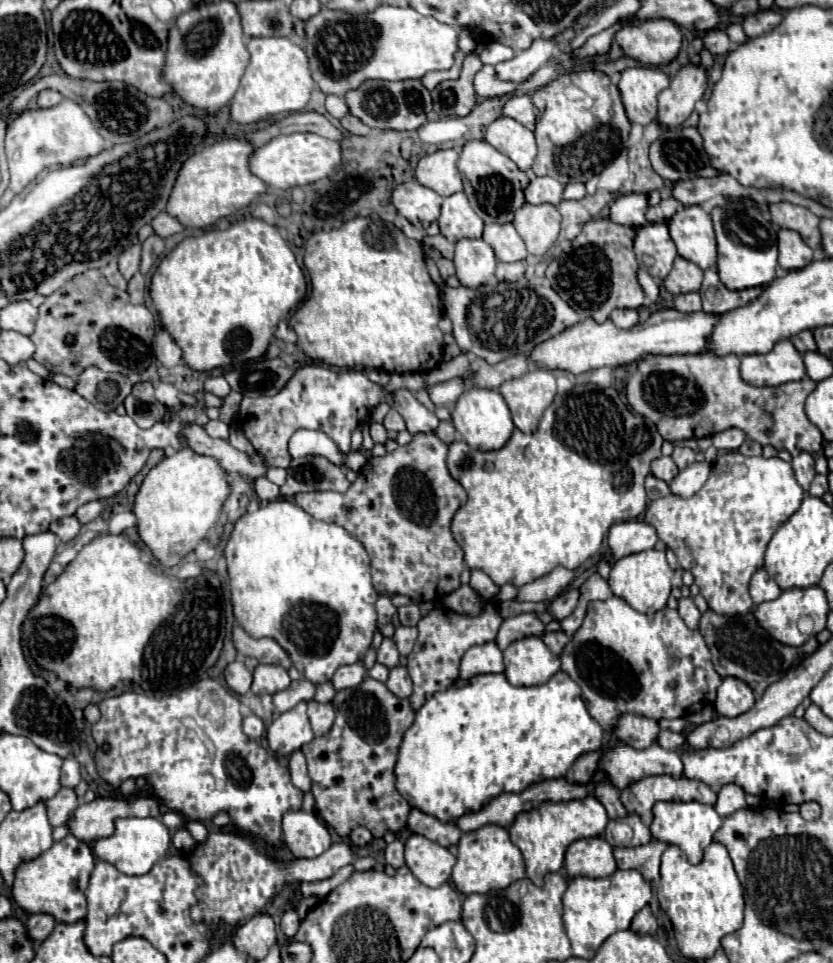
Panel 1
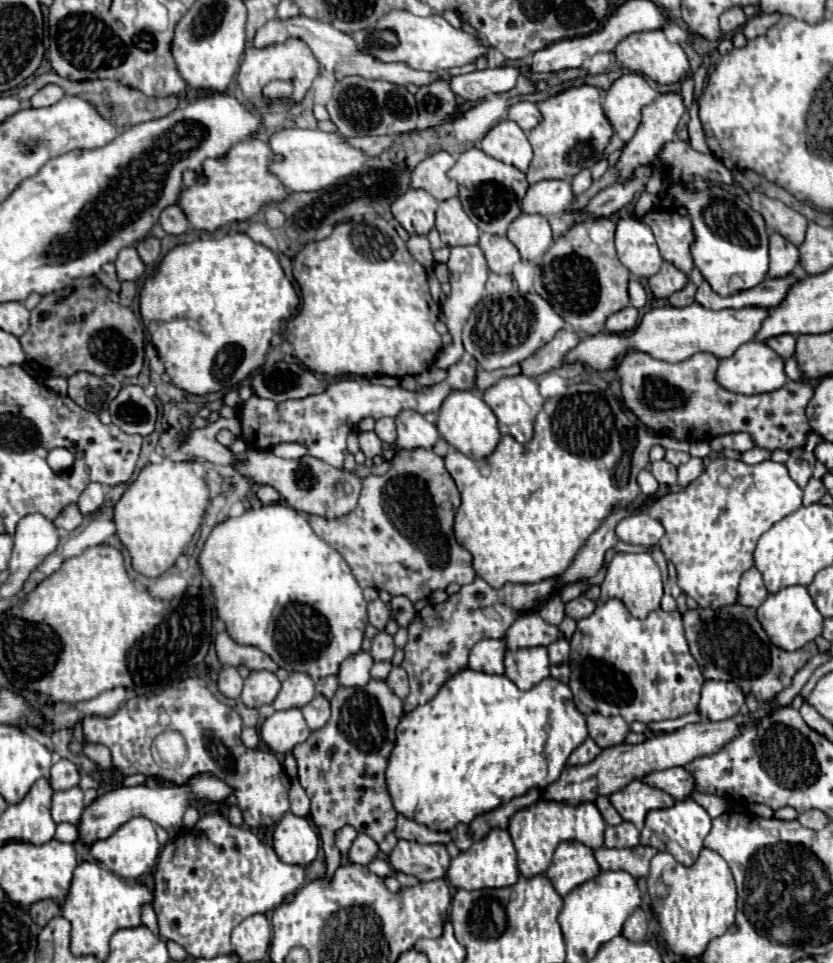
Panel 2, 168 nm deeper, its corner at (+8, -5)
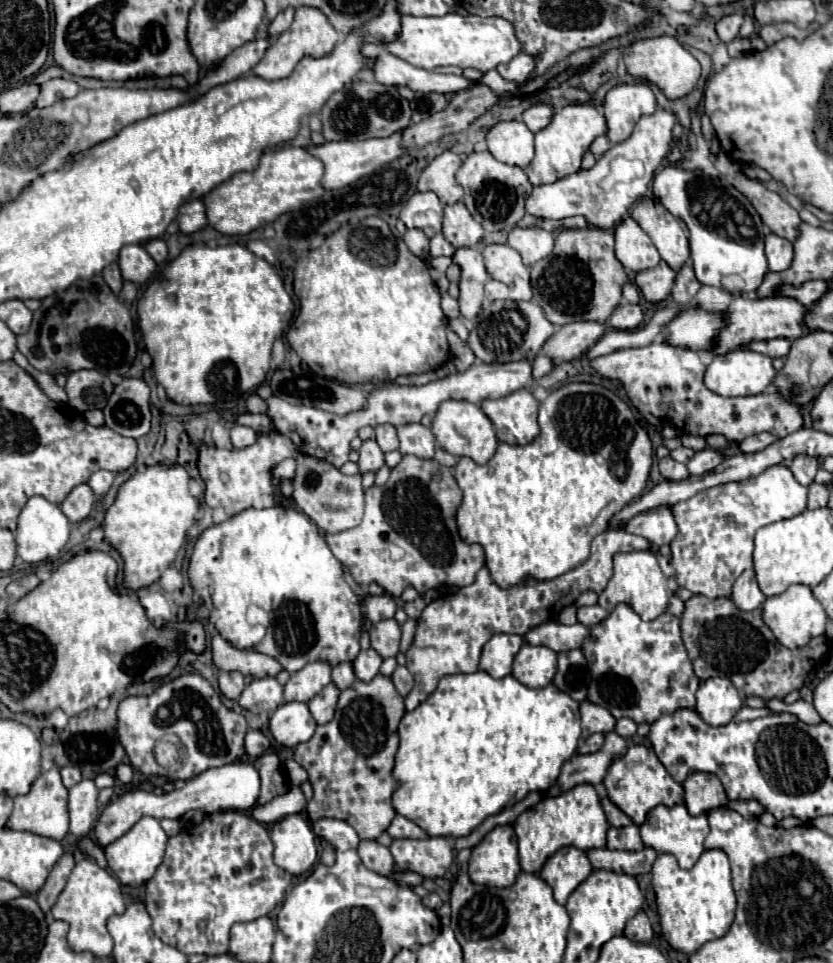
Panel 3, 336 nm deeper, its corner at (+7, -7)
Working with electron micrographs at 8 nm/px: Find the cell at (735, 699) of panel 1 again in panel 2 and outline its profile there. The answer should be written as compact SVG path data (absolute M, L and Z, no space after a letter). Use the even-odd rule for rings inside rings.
M706 680L702 686L700 714L708 720L728 720L744 706L744 692L734 682Z

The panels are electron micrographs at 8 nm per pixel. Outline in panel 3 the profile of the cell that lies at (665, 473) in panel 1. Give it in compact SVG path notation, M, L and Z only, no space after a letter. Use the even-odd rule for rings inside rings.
M667 456L659 462L659 472L667 480L685 480L689 476L687 466L681 464L681 462L675 462L671 456Z

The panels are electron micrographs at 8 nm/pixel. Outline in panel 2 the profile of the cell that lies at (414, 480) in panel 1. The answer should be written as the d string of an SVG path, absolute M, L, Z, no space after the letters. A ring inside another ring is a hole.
M412 450L400 452L392 460L392 468L384 476L370 474L364 480L358 508L344 518L326 520L320 516L310 516L310 526L318 538L328 542L338 550L348 562L356 582L362 588L386 590L392 596L408 596L412 602L428 598L434 590L444 590L448 584L468 584L474 582L476 570L472 568L472 554L462 548L454 538L454 514L460 506L460 492L444 468L444 458L432 450Z

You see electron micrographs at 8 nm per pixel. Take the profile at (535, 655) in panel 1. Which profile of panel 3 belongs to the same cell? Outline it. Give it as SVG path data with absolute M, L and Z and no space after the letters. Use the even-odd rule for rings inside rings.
M523 644L513 660L511 676L529 688L547 686L557 672L557 654L547 646Z

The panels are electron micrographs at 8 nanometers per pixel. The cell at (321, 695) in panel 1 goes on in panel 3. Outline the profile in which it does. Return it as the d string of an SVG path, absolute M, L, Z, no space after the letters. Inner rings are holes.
M349 662L349 664L339 664L337 668L333 668L333 672L331 672L331 680L333 680L333 684L335 684L339 690L349 688L349 686L355 682L351 662Z

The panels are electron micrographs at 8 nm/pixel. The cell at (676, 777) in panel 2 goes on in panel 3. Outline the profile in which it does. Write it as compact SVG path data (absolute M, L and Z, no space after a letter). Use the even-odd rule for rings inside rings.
M693 772L681 782L681 786L683 786L685 808L693 816L725 806L729 802L721 788L721 782L713 774Z

